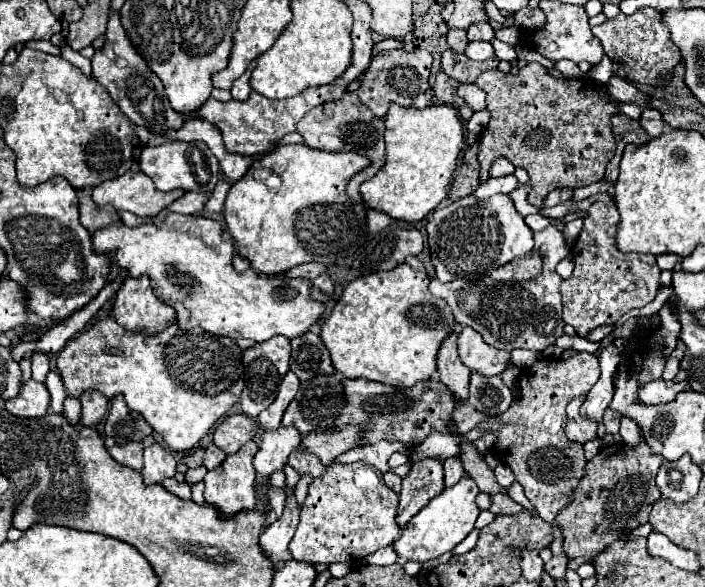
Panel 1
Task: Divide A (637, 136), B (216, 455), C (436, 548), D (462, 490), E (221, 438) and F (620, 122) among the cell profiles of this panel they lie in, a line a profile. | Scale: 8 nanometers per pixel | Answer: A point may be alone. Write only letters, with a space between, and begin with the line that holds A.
A F
B
C D
E

